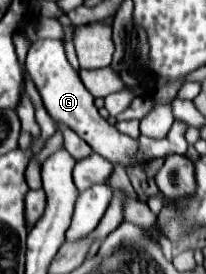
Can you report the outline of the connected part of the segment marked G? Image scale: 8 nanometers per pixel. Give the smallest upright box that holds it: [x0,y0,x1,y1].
[25,39,137,165]

